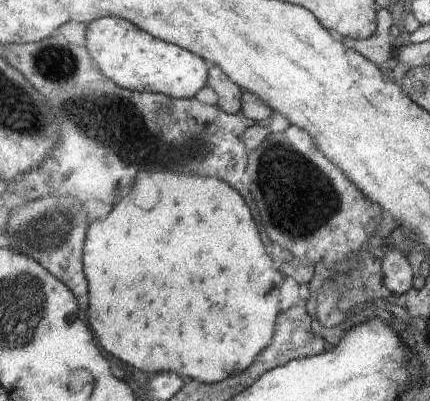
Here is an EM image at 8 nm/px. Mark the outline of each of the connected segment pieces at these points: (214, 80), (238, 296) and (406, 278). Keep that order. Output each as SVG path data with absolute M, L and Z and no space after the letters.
M217 66L207 70L206 86L212 88L217 95L215 105L227 114L239 113L239 96L242 90L233 84Z
M143 172L139 180L135 182L133 192L123 198L115 210L105 218L93 222L86 234L83 246L83 264L87 272L87 280L91 284L91 328L95 336L99 336L99 344L121 358L123 362L143 370L143 372L177 372L187 374L191 378L211 384L223 380L225 376L239 374L254 362L255 356L262 352L273 334L275 318L279 312L279 288L284 281L278 269L274 267L274 261L263 250L263 244L259 240L259 230L255 228L255 222L251 218L251 212L243 198L225 182L217 178L207 176L189 176L189 174L177 174L177 172Z
M391 248L382 251L379 257L383 286L395 296L409 294L412 290L413 272L409 262L404 257L404 253Z

